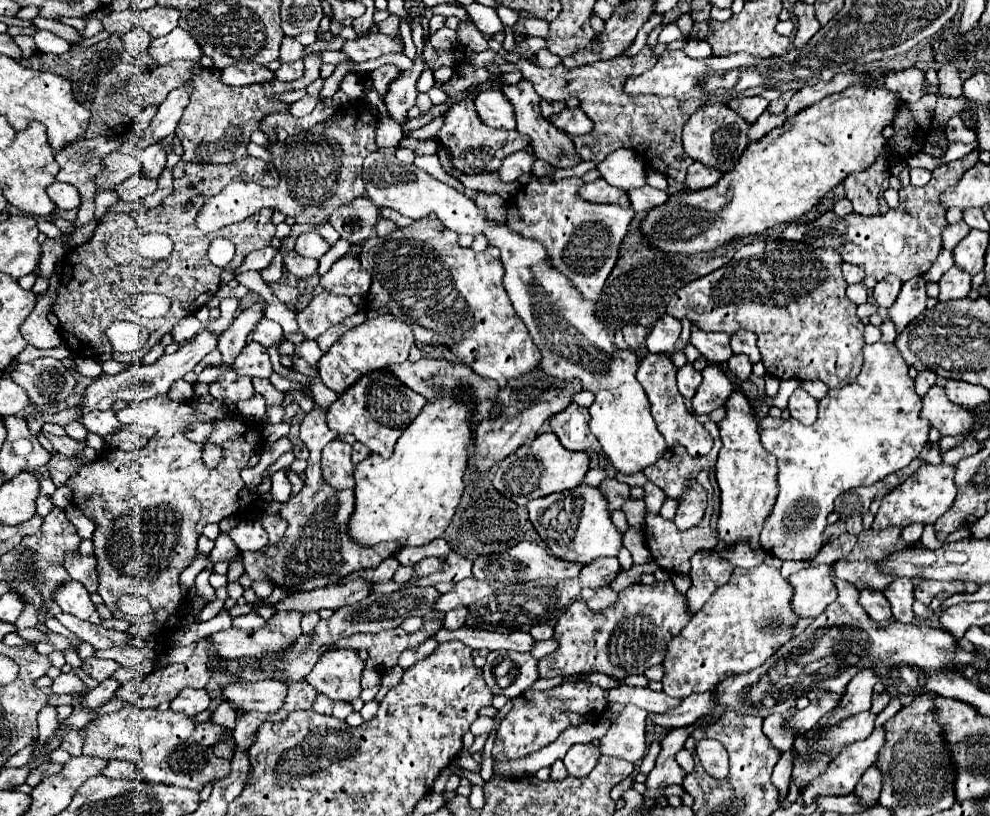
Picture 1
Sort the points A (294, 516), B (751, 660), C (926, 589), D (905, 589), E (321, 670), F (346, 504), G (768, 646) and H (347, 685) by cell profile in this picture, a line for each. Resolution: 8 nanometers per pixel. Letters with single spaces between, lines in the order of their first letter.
A F
B G
C
D
E H

